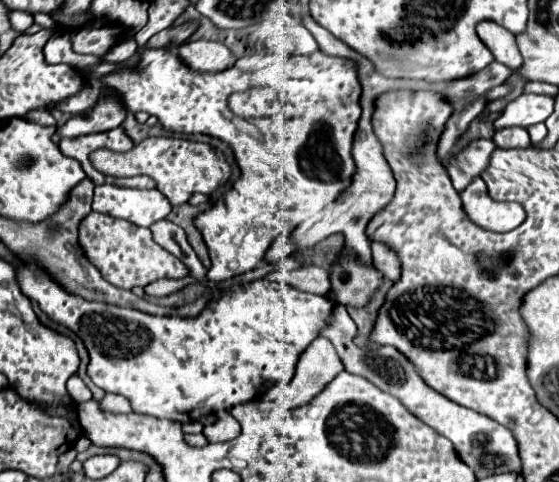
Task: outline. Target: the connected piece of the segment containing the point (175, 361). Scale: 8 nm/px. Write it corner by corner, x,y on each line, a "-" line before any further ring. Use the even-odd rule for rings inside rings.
30,265
16,269
22,291
34,299
40,309
54,321
74,331
88,349
88,377
108,393
120,393
130,399
134,413
156,415
158,419
192,421
202,413
216,413
234,405
262,397
278,379
286,375
286,383
292,381
300,353
318,337
318,331
326,325
332,311
332,303
326,297
304,293
278,281
252,281
244,289
210,303
198,317
154,317
128,307
114,307
108,303
84,301
82,297
66,293
56,285
48,273
36,271

